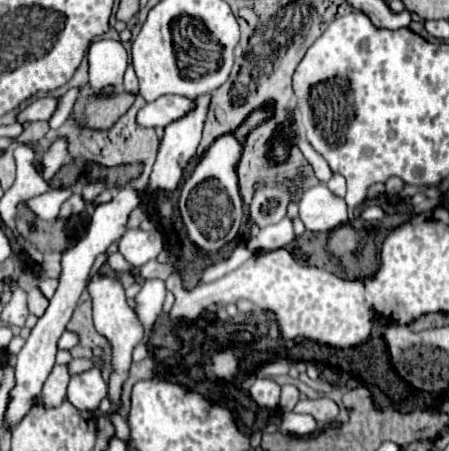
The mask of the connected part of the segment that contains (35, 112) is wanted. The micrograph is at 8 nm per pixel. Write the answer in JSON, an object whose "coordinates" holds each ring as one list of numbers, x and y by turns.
{"coordinates":[[44,96,44,98,38,98,34,100,32,104,28,104,20,116,18,116,18,122,34,122,34,120,50,120,50,116,56,112,56,106,58,106,58,100,56,96]]}

